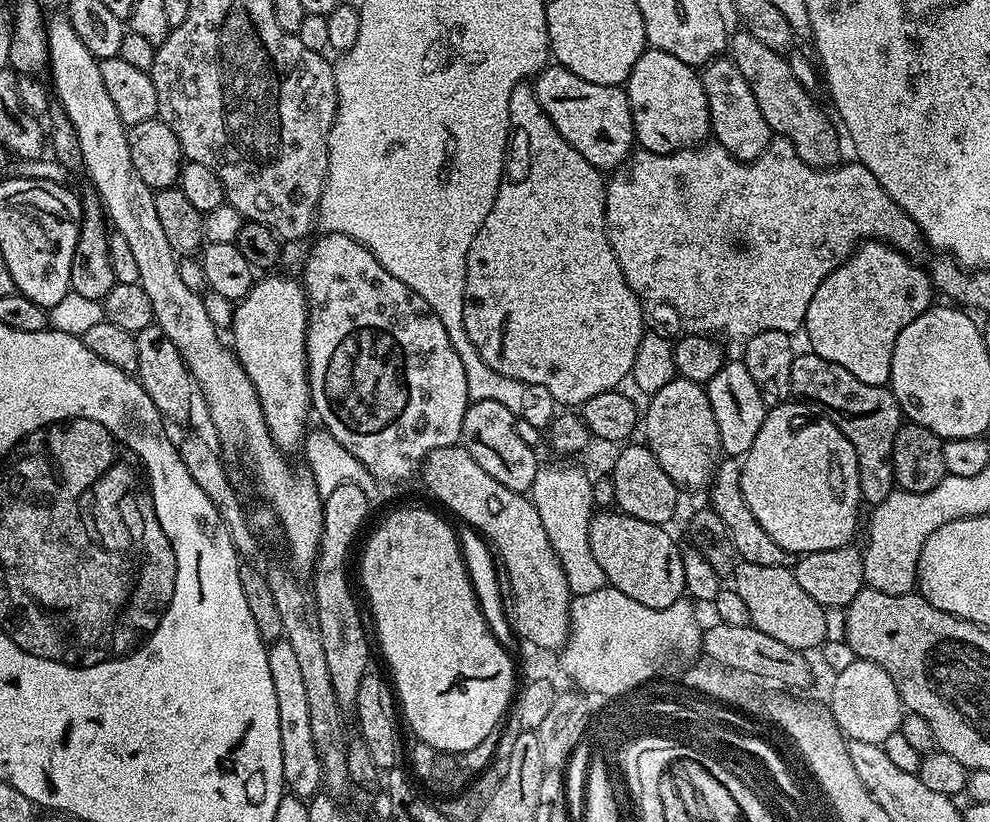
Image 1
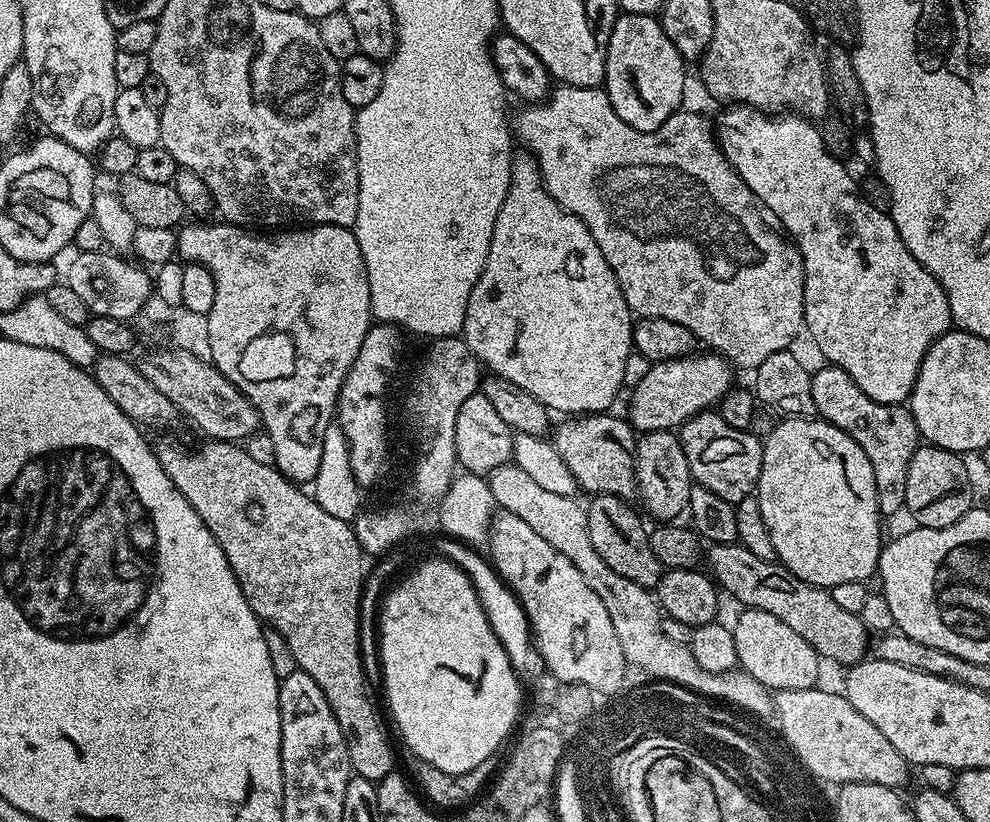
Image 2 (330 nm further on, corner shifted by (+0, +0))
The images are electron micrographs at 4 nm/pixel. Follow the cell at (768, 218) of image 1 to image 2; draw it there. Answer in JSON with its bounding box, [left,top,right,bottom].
[514,84,804,370]

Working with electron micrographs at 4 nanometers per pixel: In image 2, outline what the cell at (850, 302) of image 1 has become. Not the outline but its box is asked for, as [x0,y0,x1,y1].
[714,104,953,405]

